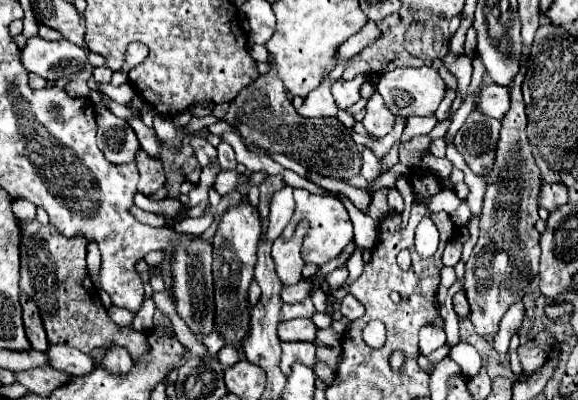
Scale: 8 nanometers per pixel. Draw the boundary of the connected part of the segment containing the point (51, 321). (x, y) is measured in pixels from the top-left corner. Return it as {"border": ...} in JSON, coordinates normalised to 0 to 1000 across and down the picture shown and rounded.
{"border":[[[64,550],[36,555],[36,565],[40,625],[33,715],[36,730],[54,740],[54,750],[64,760],[85,860],[130,860],[130,870],[147,885],[157,885],[164,870],[185,870],[185,860],[213,860],[234,905],[244,900],[244,890],[251,890],[258,875],[254,835],[234,830],[227,815],[206,820],[185,790],[168,720],[151,685],[151,600],[137,590],[112,595],[95,565],[71,565]]]}

